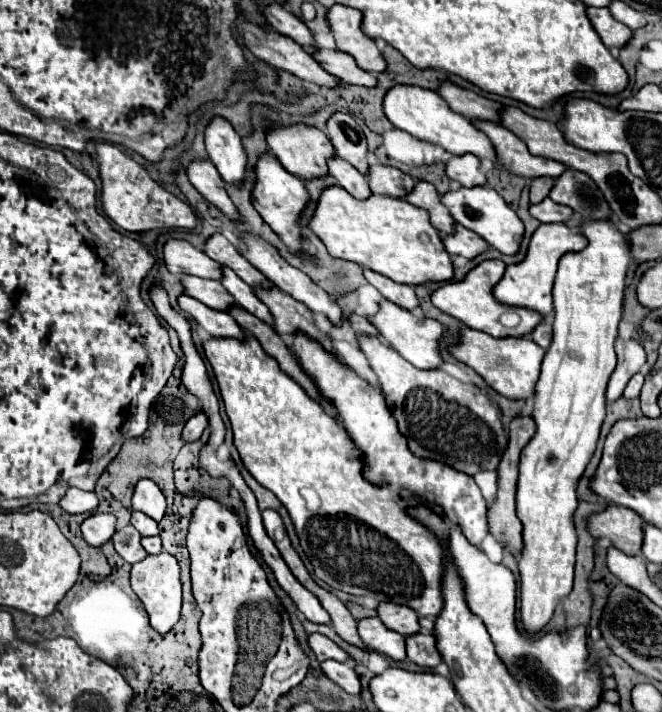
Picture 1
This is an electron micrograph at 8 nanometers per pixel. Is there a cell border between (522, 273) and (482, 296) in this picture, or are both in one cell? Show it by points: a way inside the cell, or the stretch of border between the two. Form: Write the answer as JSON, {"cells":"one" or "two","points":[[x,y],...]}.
{"cells":"two","points":[[507,267],[501,282],[494,287],[494,297],[500,303],[504,303],[504,305],[534,309],[534,311],[546,317]]}

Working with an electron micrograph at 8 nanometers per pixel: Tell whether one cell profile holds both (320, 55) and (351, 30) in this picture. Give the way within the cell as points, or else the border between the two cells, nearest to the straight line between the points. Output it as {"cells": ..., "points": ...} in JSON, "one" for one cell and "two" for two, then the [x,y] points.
{"cells":"two","points":[[338,50],[351,55],[360,69],[377,74]]}

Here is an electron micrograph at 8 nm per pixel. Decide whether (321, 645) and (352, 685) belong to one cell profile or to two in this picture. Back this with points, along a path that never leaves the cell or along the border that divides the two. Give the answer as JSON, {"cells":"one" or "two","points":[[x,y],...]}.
{"cells":"two","points":[[321,664],[324,661],[330,659],[333,659],[334,661],[339,661],[340,663],[350,662]]}

